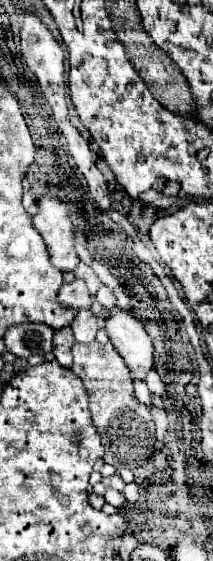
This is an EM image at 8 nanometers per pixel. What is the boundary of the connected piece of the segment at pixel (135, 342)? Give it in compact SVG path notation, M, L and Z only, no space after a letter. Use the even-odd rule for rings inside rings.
M115 308L109 310L105 330L111 338L111 344L125 360L125 366L131 372L131 380L145 380L145 374L155 366L151 336L143 324L131 314Z

